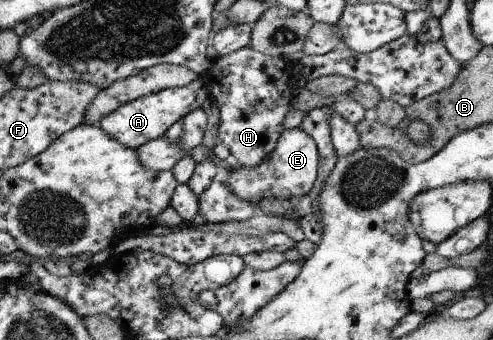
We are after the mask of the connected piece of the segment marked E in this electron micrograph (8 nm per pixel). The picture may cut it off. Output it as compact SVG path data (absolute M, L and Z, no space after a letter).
M289 128L284 130L276 150L263 164L257 164L255 168L240 167L229 171L227 188L233 190L237 198L241 196L241 200L253 206L258 206L267 196L294 202L313 188L313 184L319 180L319 169L319 150L316 148L316 141L303 128Z

